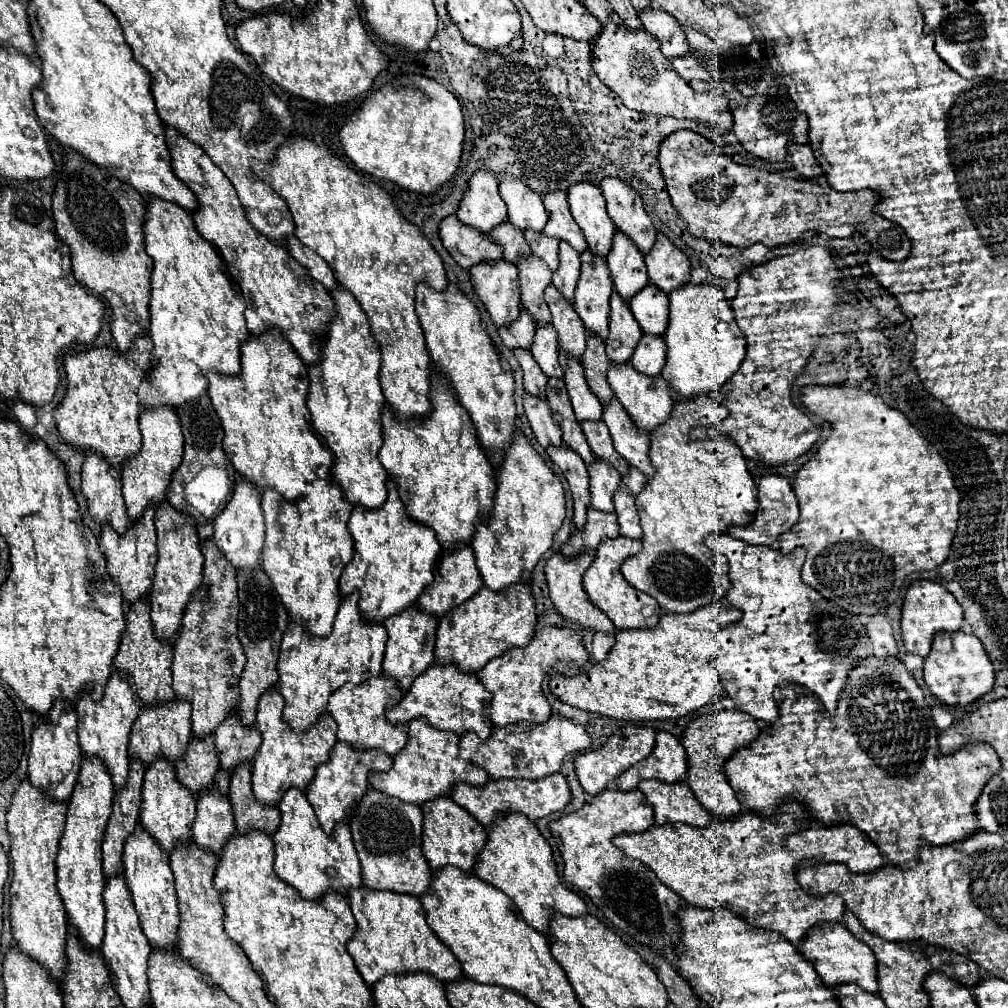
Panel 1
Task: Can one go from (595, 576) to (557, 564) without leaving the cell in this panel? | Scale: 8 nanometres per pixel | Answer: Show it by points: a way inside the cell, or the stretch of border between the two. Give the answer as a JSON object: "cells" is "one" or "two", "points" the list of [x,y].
{"cells":"two","points":[[595,551],[594,561],[583,575],[583,585],[592,604],[595,604],[612,620],[615,629]]}

